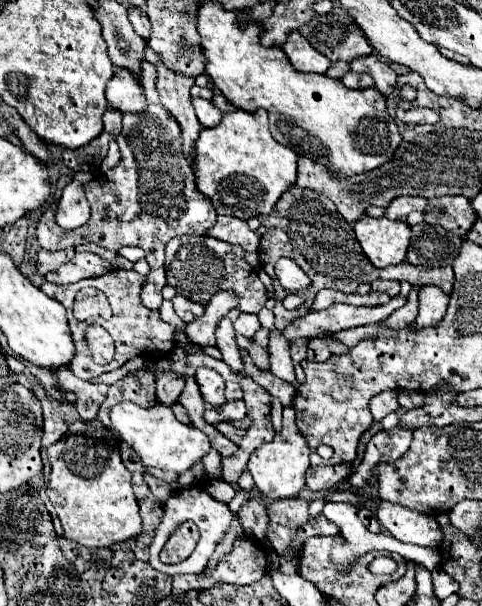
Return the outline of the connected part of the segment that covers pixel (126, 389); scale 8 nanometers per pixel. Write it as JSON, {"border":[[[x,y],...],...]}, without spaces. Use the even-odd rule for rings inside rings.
{"border":[[[140,371],[140,373],[132,373],[126,375],[122,381],[110,385],[107,397],[98,411],[97,419],[102,419],[104,425],[108,427],[108,413],[116,403],[122,401],[130,401],[136,403],[144,409],[154,407],[156,405],[156,383],[154,383],[154,375],[150,371]]]}

